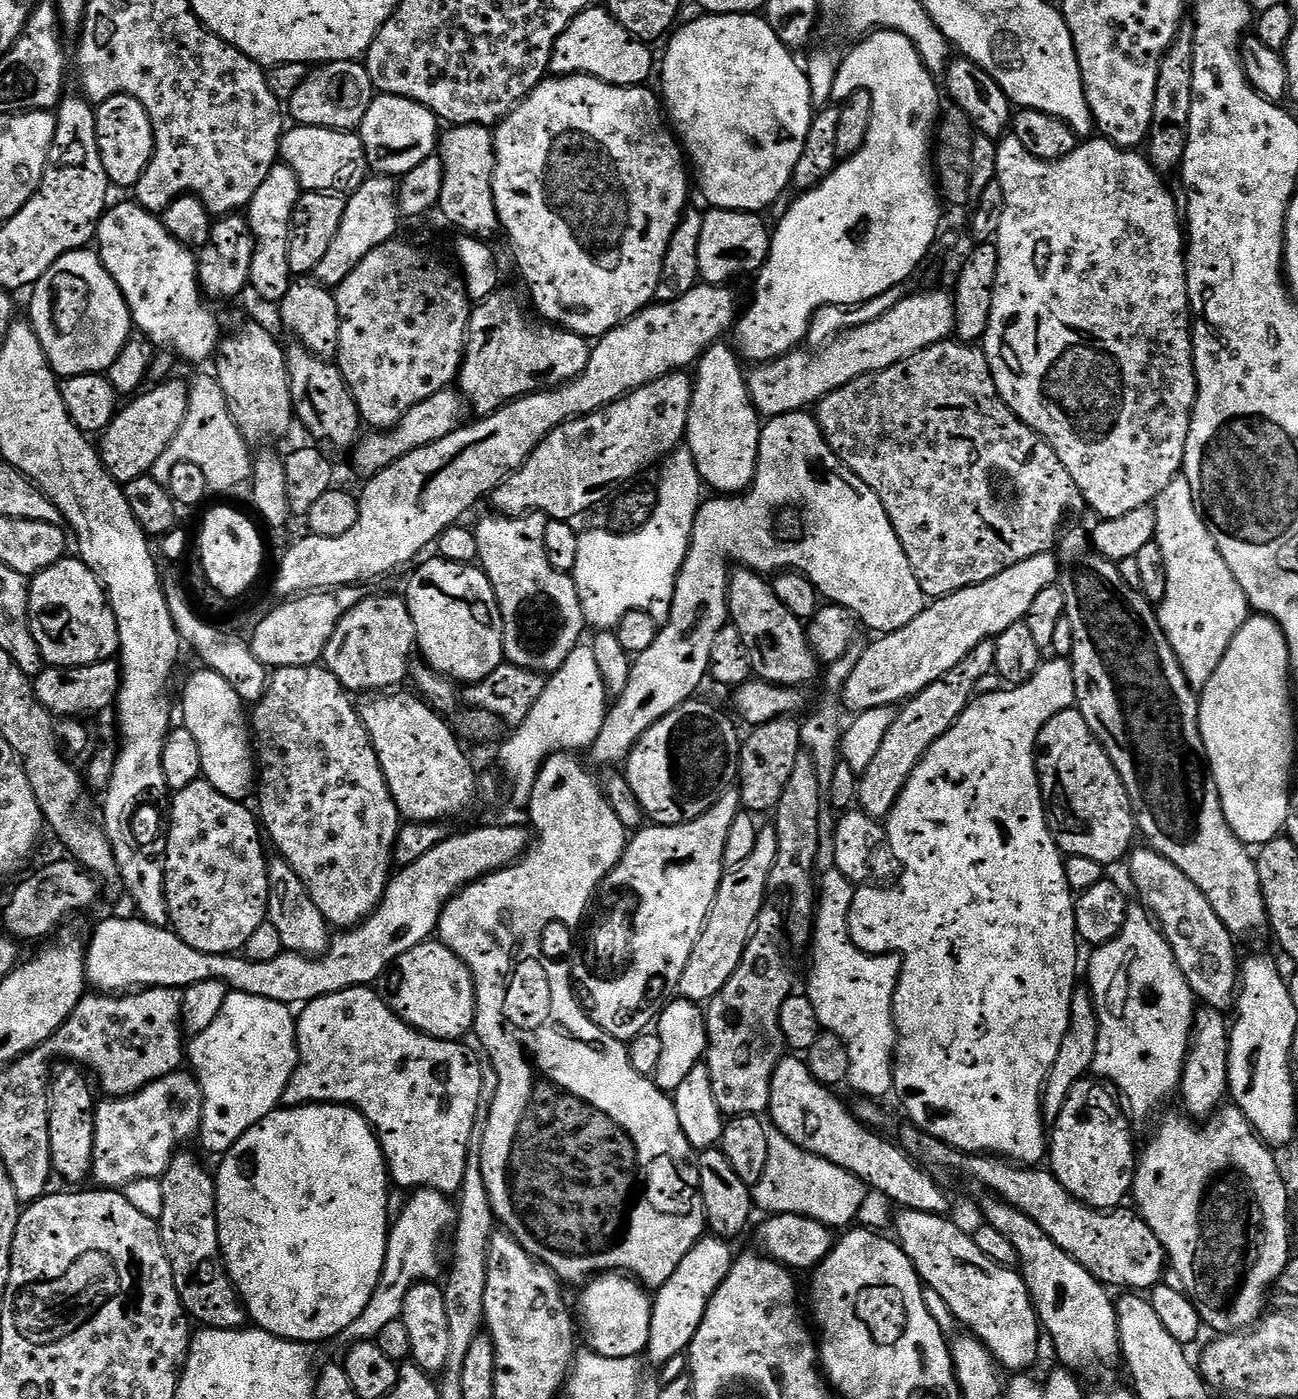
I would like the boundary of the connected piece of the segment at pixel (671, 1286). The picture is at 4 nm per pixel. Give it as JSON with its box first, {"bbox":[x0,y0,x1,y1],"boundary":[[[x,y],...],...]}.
{"bbox":[646,1254,733,1364],"boundary":[[[693,1254],[678,1262],[678,1270],[670,1274],[670,1278],[655,1293],[650,1318],[650,1338],[646,1356],[649,1361],[664,1364],[675,1356],[683,1357],[688,1351],[690,1342],[706,1314],[706,1306],[710,1298],[722,1286],[726,1274],[730,1274],[733,1257],[699,1256]]]}

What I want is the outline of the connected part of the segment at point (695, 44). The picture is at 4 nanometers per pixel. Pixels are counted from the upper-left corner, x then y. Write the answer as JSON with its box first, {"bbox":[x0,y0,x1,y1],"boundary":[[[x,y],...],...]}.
{"bbox":[658,14,814,214],"boundary":[[[704,14],[701,17],[701,20],[690,21],[685,28],[677,27],[667,41],[669,44],[668,49],[664,52],[664,69],[661,72],[659,69],[658,72],[658,80],[660,76],[660,84],[664,87],[662,100],[670,113],[671,127],[679,139],[691,167],[694,169],[695,183],[696,180],[700,183],[701,194],[709,200],[707,203],[711,207],[721,208],[722,210],[738,210],[739,212],[760,214],[771,209],[776,199],[789,191],[794,166],[798,166],[798,162],[802,158],[802,150],[806,146],[806,134],[810,134],[810,126],[814,115],[808,73],[802,67],[801,61],[799,64],[792,57],[795,56],[793,49],[786,47],[778,38],[778,34],[774,34],[774,30],[768,25],[768,21],[763,15],[717,16],[715,14]]]}

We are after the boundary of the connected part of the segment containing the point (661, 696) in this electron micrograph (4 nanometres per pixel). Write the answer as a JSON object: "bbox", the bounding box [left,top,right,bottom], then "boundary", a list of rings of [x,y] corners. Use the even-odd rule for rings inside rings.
{"bbox":[590,411,926,766],"boundary":[[[811,411],[787,412],[781,416],[771,417],[760,430],[760,453],[756,459],[756,473],[751,486],[743,494],[716,494],[711,498],[713,500],[706,501],[704,505],[701,503],[697,507],[690,546],[686,558],[682,562],[682,570],[676,579],[676,589],[668,619],[663,621],[658,638],[654,638],[654,643],[646,650],[642,650],[640,656],[633,659],[630,682],[626,686],[626,690],[622,690],[622,694],[611,701],[604,725],[600,727],[598,738],[592,743],[590,755],[600,764],[608,764],[604,766],[623,765],[634,750],[636,743],[640,741],[640,736],[646,734],[646,730],[650,730],[650,726],[654,726],[659,720],[666,718],[666,714],[670,714],[670,710],[682,706],[687,700],[693,699],[699,693],[696,691],[699,690],[700,683],[706,680],[708,676],[710,650],[714,646],[714,634],[718,634],[718,630],[722,630],[730,620],[728,614],[728,578],[730,575],[728,560],[737,560],[735,563],[739,567],[749,568],[751,572],[761,574],[769,574],[768,572],[779,574],[789,570],[800,572],[808,578],[808,581],[812,583],[825,601],[840,604],[843,608],[850,609],[863,627],[865,624],[866,627],[873,628],[873,633],[876,634],[902,630],[902,626],[914,622],[914,618],[918,618],[918,614],[922,614],[922,610],[926,607],[926,597],[922,586],[918,586],[918,578],[914,578],[914,570],[910,570],[910,558],[906,558],[906,550],[902,550],[902,542],[898,542],[898,534],[894,534],[894,526],[890,522],[878,494],[874,494],[874,490],[870,490],[870,486],[866,486],[866,482],[862,482],[862,478],[858,478],[858,474],[850,471],[836,457],[834,450],[830,450],[830,446],[820,429],[820,423],[816,421],[816,417]]]}

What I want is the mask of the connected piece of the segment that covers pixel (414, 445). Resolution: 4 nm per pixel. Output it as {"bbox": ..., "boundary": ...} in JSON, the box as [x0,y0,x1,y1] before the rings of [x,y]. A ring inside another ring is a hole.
{"bbox":[354,390,466,474],"boundary":[[[445,390],[426,398],[420,404],[415,404],[396,423],[394,428],[380,430],[375,434],[368,434],[372,436],[365,435],[355,445],[354,453],[356,452],[357,470],[368,472],[367,474],[375,474],[386,466],[398,462],[398,458],[418,450],[422,446],[430,446],[430,442],[438,442],[442,438],[446,438],[446,434],[450,434],[461,427],[462,421],[465,419],[465,417],[463,418],[464,412],[466,413],[466,404],[459,391]]]}

